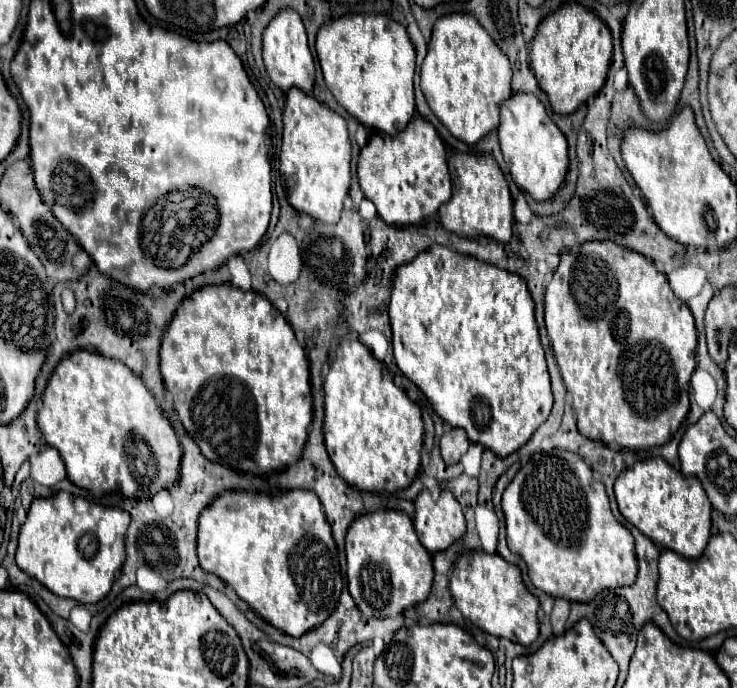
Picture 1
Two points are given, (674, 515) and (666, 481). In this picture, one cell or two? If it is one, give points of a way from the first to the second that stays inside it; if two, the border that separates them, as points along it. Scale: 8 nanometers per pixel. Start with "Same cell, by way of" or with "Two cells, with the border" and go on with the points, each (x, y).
Same cell, by way of (676, 508), (661, 508), (655, 500), (663, 492)

